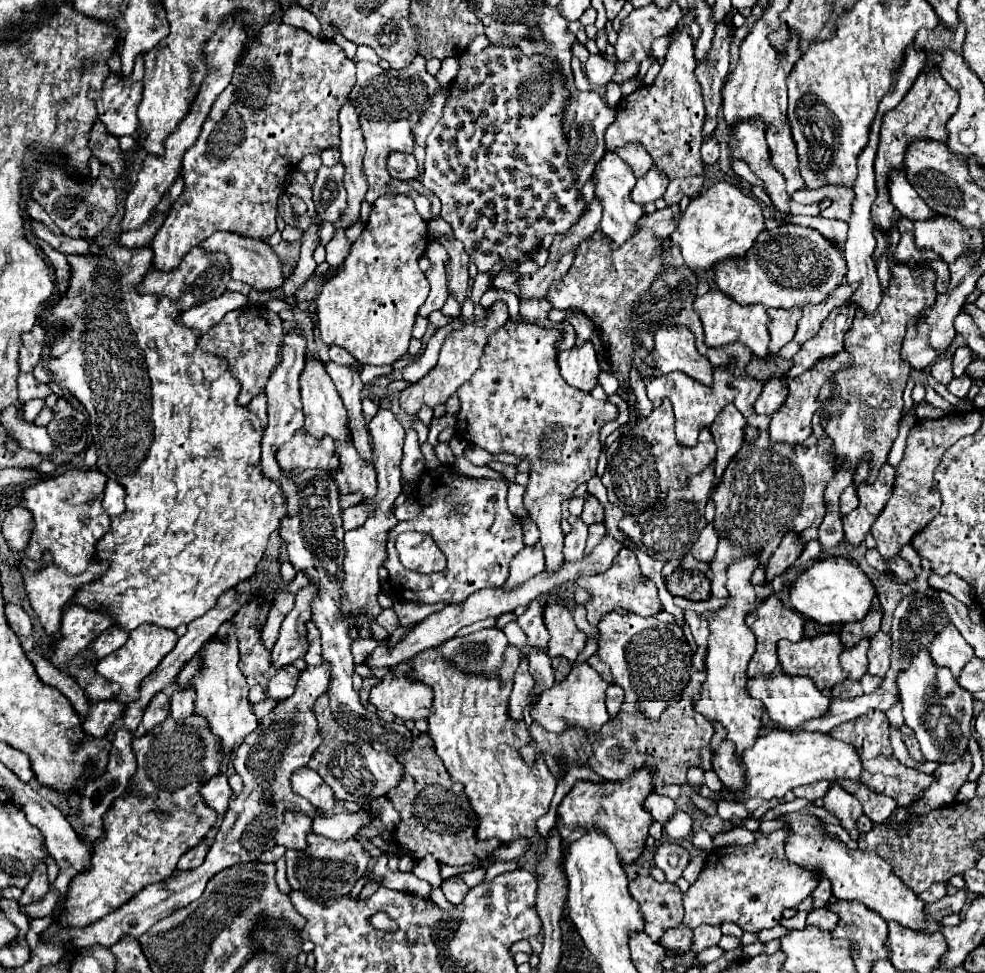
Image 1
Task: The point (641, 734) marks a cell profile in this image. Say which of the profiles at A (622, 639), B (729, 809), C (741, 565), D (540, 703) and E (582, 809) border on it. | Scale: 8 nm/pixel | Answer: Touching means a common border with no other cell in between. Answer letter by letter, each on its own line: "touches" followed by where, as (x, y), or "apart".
A: touches (665, 708)
B: apart
C: touches (697, 699)
D: touches (600, 727)
E: touches (635, 772)

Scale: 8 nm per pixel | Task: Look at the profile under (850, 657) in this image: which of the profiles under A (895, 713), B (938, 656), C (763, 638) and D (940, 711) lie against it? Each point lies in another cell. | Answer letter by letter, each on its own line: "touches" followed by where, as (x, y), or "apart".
A: apart
B: apart
C: apart
D: apart

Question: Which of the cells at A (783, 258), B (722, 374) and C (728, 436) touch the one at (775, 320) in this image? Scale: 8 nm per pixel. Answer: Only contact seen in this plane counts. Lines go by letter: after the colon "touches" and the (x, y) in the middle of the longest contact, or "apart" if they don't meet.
A: touches (784, 308)
B: apart
C: apart

